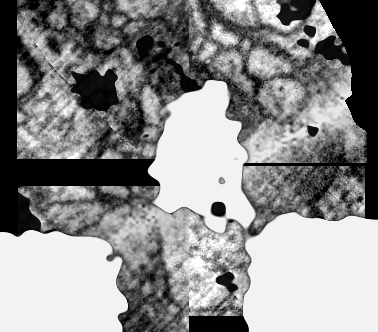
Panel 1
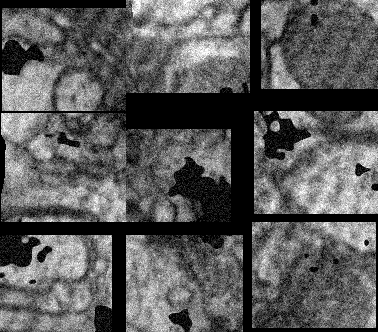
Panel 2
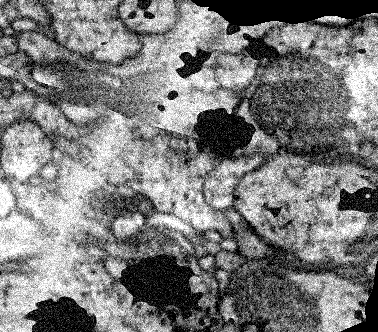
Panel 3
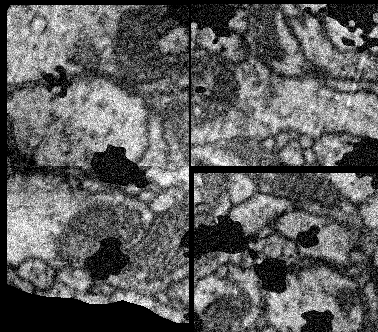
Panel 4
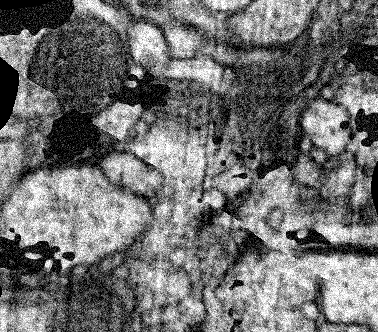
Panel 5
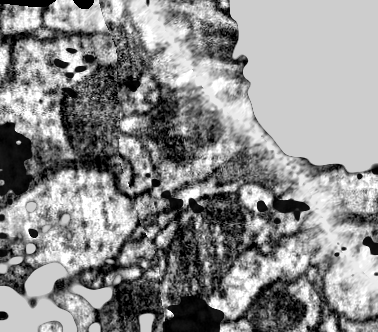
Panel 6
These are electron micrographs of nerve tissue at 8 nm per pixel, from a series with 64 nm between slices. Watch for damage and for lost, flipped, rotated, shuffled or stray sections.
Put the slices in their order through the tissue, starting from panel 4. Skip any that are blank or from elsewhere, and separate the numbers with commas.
4, 6, 3, 2, 5, 1

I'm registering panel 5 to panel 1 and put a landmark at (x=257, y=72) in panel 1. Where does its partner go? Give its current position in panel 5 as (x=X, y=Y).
(x=182, y=53)

